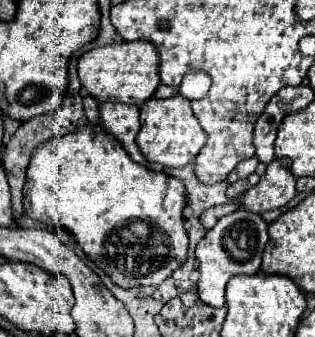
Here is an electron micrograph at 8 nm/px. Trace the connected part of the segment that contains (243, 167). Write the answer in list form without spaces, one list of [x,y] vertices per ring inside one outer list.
[[[256,155],[251,158],[245,159],[240,162],[236,168],[228,175],[226,181],[228,183],[235,183],[238,179],[246,177],[255,172],[255,169],[259,163],[259,160]]]

